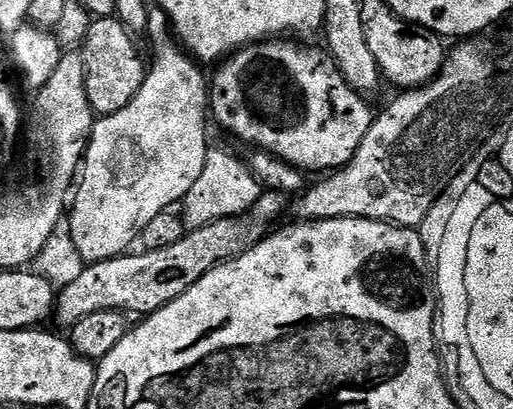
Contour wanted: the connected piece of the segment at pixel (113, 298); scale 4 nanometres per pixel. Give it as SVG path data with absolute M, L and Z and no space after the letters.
M264 191L244 213L218 219L208 226L185 232L184 237L168 247L149 248L142 251L144 253L132 251L127 255L85 264L84 270L80 269L71 278L73 281L64 290L61 288L57 292L54 321L61 325L61 330L68 331L78 323L78 319L94 315L94 311L118 309L128 315L157 313L162 307L166 307L166 303L178 299L178 295L194 287L194 283L198 283L198 279L202 279L206 271L224 261L242 256L264 240L273 232L277 224L275 221L287 209L290 209L289 194Z

